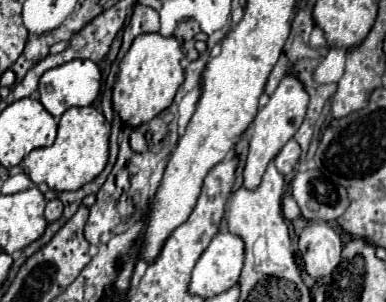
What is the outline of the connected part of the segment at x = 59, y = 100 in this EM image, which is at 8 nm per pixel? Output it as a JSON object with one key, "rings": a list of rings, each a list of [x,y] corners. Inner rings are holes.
{"rings":[[[75,59],[69,63],[63,63],[55,69],[49,69],[41,79],[39,79],[39,101],[43,103],[43,107],[55,117],[59,119],[69,107],[83,107],[83,105],[91,105],[101,89],[101,73],[99,67],[89,61],[89,59]]]}

